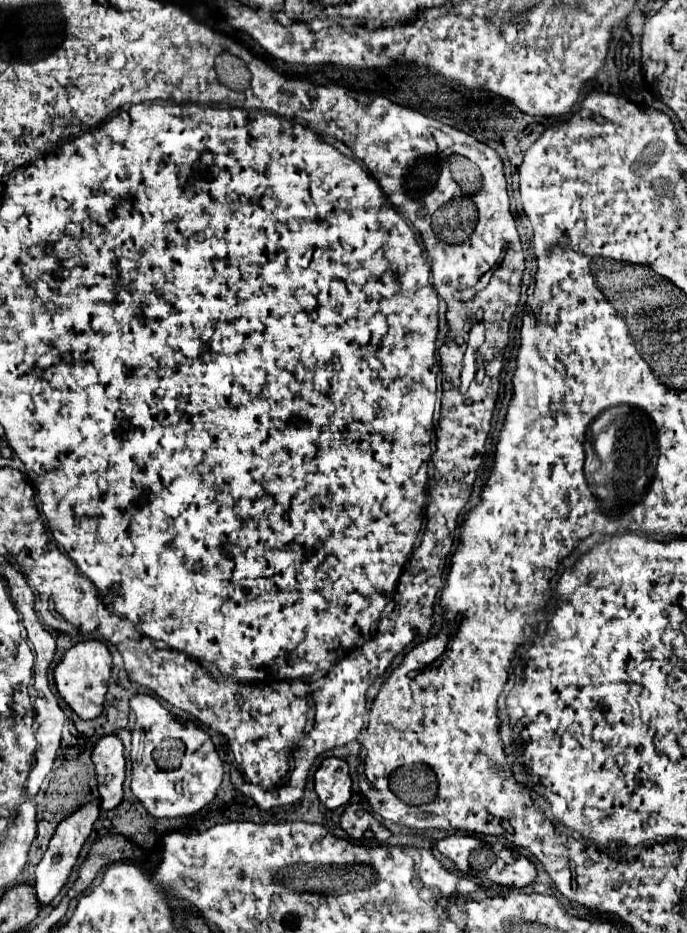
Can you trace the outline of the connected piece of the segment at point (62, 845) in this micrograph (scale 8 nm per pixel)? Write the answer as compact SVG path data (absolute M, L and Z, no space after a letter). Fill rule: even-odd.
M93 799L93 801L85 803L79 811L75 811L73 815L69 815L67 819L63 819L57 825L57 831L55 831L55 835L53 835L53 839L51 839L51 843L49 843L43 859L41 859L41 863L37 865L37 871L35 871L35 875L37 875L35 877L35 889L37 889L37 897L39 897L39 901L43 905L47 905L61 891L61 887L65 885L65 881L67 881L73 865L77 863L79 851L81 851L85 839L89 837L89 833L93 829L95 819L99 817L99 811L101 811L99 809L99 799Z

